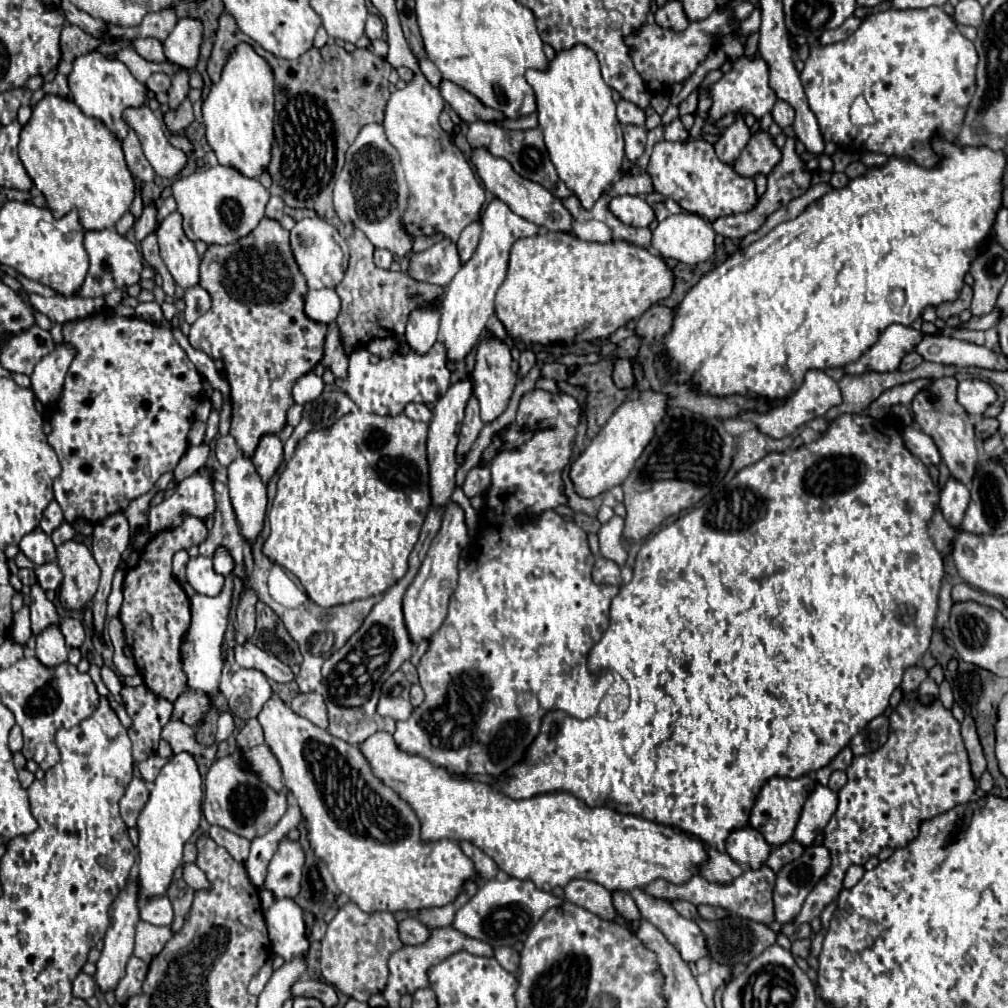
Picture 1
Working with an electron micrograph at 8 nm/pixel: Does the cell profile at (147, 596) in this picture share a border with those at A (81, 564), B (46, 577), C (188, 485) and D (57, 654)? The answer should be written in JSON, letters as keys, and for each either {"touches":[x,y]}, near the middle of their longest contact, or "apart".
{"A":"apart","B":"apart","C":{"touches":[179,523]},"D":"apart"}

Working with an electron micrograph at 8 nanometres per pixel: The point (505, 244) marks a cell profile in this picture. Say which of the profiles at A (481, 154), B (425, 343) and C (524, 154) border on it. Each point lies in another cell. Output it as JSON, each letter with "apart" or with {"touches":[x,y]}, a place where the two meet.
{"A":{"touches":[517,213]},"B":{"touches":[439,320]},"C":"apart"}

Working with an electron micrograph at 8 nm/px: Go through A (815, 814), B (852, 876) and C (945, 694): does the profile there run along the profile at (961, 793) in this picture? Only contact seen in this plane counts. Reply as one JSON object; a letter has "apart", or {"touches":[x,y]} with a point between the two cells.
{"A":{"touches":[831,815]},"B":{"touches":[846,872]},"C":{"touches":[943,705]}}

